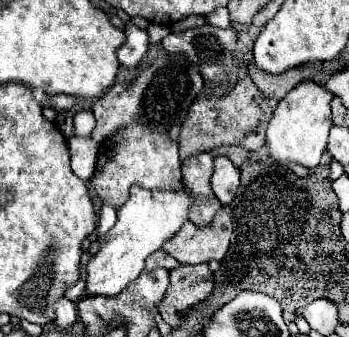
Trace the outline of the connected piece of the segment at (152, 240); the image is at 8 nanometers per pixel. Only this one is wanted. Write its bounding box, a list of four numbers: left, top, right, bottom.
[85,186,193,296]

